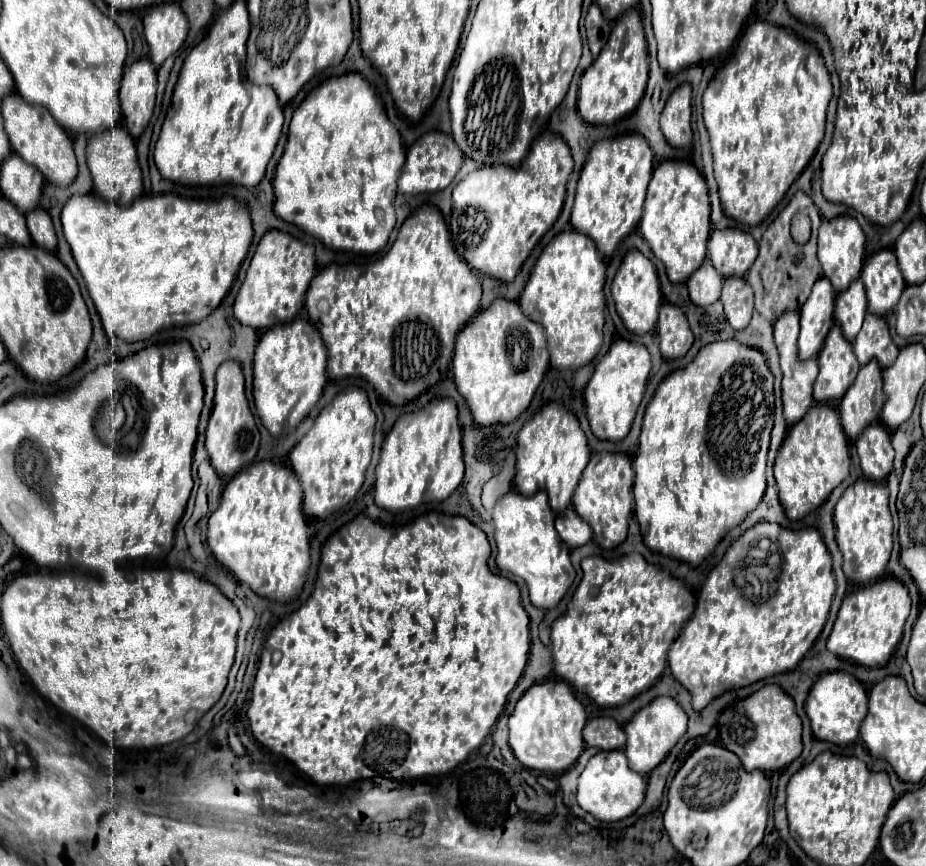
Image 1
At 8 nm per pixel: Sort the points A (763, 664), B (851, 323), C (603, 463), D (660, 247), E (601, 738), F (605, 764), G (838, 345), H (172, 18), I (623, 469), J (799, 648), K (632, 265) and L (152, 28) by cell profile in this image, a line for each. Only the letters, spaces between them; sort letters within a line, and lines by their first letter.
A J
B
C I
D
E
F
G
H L
K

